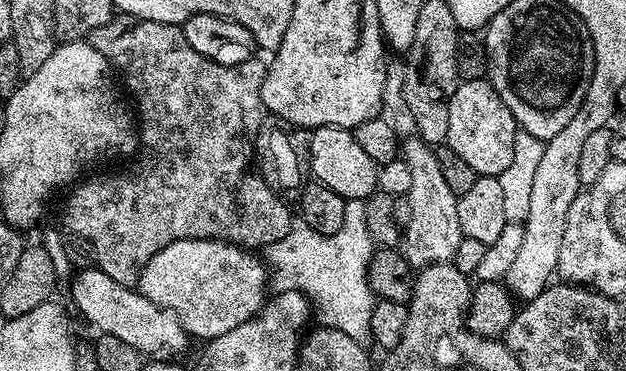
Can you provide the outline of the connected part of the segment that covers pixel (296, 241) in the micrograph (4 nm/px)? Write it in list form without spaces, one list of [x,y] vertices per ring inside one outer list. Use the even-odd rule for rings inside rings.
[[[347,199],[346,208],[344,209],[344,225],[340,225],[340,229],[334,235],[322,235],[316,229],[305,225],[294,225],[291,226],[290,232],[285,235],[280,241],[271,243],[268,248],[268,254],[270,254],[270,263],[268,259],[268,267],[278,279],[283,279],[285,286],[287,288],[301,291],[303,295],[306,296],[307,300],[312,304],[313,310],[316,312],[316,319],[318,315],[317,322],[324,327],[331,327],[336,329],[340,333],[348,333],[348,337],[352,337],[352,341],[366,345],[371,342],[370,338],[370,322],[372,321],[372,309],[376,302],[376,292],[370,287],[370,282],[368,281],[368,269],[370,268],[370,259],[374,256],[376,245],[370,240],[370,234],[368,233],[368,225],[364,225],[364,209],[366,208],[365,202],[361,199]]]

